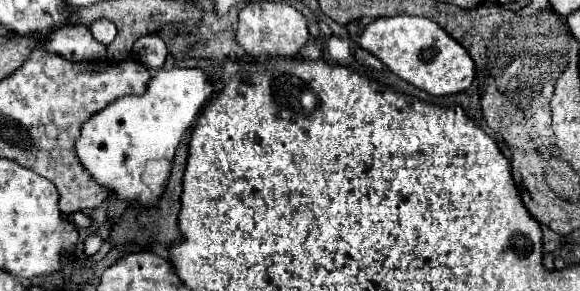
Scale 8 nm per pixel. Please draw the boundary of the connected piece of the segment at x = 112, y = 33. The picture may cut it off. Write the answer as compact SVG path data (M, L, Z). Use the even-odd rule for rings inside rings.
M97 20L97 22L93 22L93 26L91 26L89 30L91 30L93 38L95 38L97 42L105 44L105 46L109 46L109 44L115 40L115 36L117 36L115 24L109 22L109 20Z

